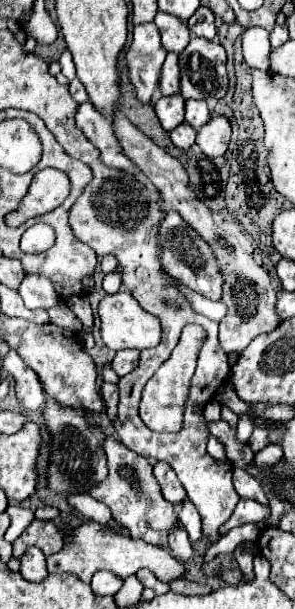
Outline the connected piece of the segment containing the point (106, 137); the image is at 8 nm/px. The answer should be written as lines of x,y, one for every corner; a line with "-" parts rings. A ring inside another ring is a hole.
86,101
78,107
76,127
100,151
100,159
104,165
108,165
112,169
120,169
128,175
136,175
136,165
126,157
120,141
114,135
112,123
104,121
104,117
100,117
100,113
96,113
96,109
92,109
90,101

